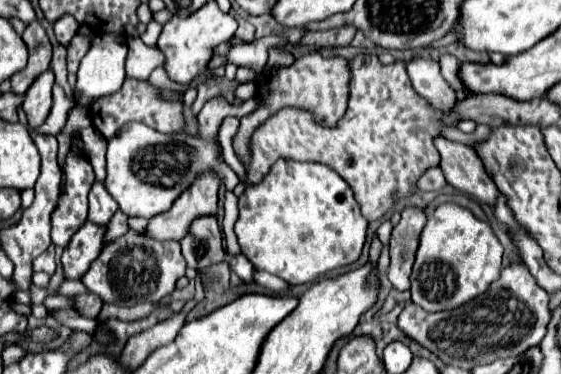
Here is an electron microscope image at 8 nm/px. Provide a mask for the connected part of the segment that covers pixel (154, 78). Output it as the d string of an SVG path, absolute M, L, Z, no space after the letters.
M161 65L161 67L157 67L157 69L153 71L153 73L148 78L148 81L149 83L151 83L151 85L157 88L165 88L172 92L179 92L182 94L182 96L188 89L188 85L181 85L181 84L171 81L168 78L163 65Z

